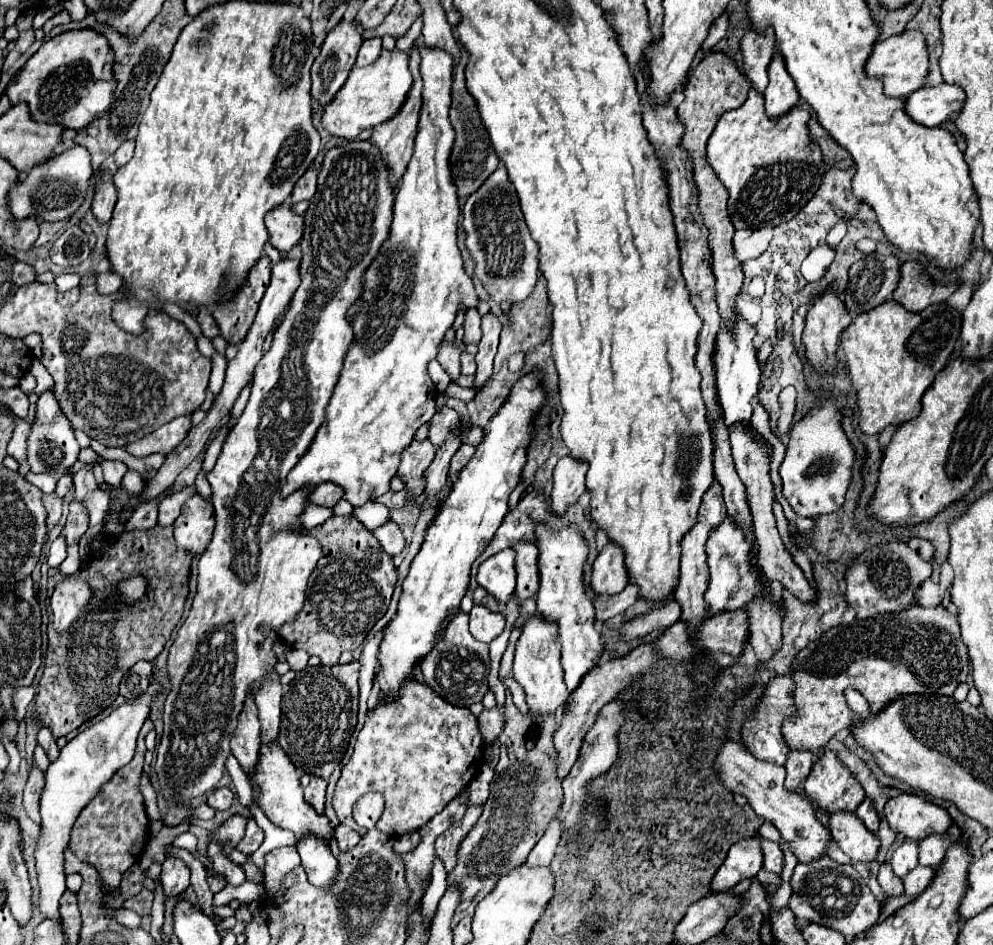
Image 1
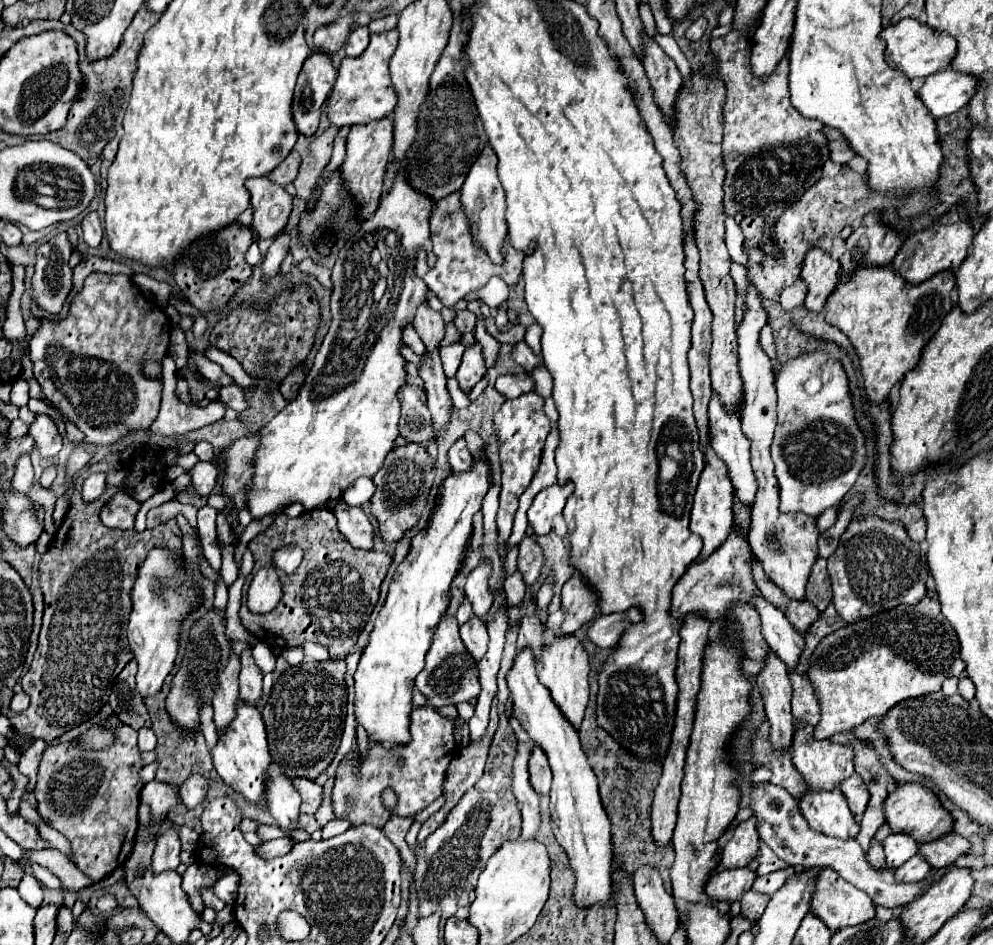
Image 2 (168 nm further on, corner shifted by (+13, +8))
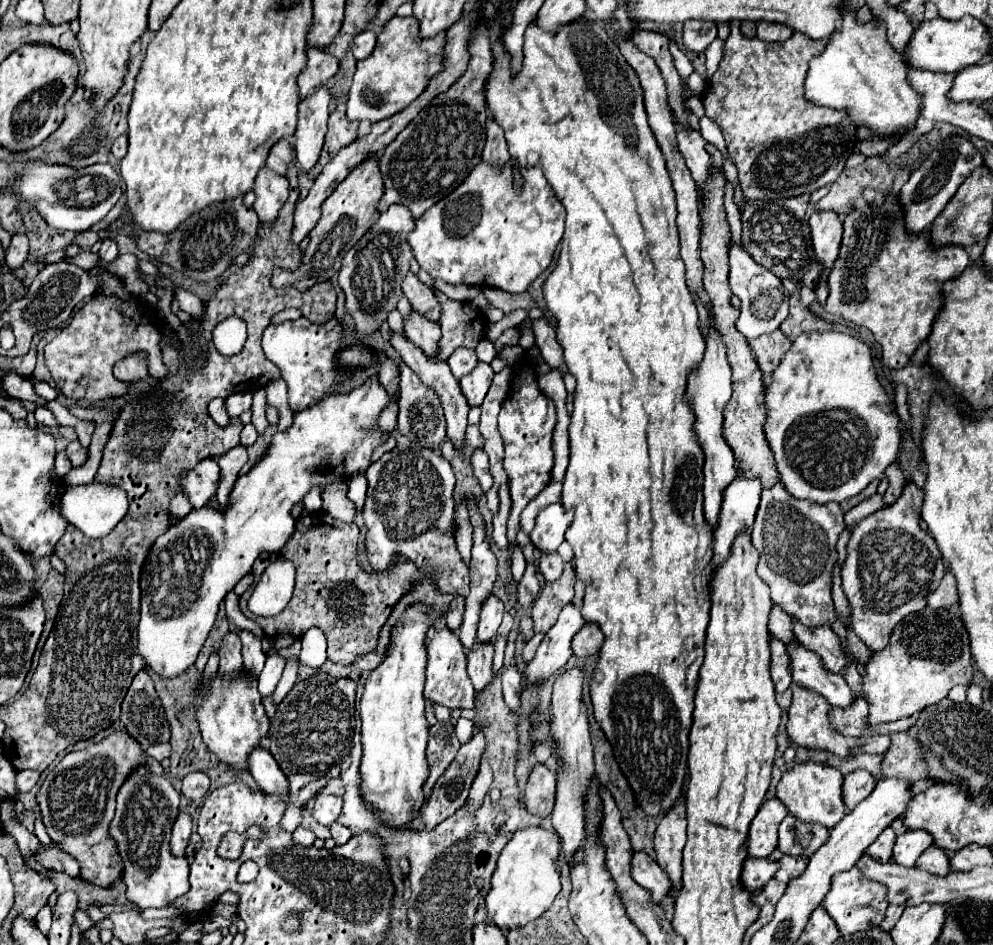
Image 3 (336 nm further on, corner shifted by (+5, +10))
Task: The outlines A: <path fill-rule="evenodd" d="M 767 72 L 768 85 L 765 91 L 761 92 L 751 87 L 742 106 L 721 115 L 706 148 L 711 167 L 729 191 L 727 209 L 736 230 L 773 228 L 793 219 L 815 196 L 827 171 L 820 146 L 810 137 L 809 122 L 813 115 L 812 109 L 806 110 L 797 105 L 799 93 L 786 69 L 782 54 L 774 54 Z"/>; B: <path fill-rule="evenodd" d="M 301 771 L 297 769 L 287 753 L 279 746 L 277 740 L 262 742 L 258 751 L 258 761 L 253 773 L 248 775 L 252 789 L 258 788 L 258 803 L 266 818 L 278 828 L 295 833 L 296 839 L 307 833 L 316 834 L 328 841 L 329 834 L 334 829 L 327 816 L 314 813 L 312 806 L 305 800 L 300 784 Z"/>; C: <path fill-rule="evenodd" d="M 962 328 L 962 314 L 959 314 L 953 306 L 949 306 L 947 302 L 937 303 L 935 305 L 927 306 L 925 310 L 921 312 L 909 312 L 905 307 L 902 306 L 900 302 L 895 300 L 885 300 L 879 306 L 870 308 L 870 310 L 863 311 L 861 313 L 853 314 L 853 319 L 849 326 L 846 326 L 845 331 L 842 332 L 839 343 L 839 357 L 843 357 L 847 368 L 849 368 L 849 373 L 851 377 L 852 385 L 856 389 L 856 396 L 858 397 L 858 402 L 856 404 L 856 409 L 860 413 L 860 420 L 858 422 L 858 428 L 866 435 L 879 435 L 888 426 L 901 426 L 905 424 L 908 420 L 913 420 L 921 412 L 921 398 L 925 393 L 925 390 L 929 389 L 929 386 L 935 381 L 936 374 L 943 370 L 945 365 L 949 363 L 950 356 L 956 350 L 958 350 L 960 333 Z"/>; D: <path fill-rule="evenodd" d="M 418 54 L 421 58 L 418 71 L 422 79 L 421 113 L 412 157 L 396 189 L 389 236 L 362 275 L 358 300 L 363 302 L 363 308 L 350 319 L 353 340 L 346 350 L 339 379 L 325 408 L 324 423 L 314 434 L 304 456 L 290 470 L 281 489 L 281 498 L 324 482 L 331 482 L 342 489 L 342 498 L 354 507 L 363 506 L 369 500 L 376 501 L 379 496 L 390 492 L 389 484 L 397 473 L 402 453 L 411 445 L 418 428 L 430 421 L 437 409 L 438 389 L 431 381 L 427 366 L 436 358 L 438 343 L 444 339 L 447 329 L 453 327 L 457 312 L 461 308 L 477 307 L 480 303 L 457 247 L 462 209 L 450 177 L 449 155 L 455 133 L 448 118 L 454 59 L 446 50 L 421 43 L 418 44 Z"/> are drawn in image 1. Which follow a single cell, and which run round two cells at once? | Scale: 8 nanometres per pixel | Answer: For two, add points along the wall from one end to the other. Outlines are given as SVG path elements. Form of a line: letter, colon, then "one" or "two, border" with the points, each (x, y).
A: two, border (762, 92), (763, 107), (770, 117), (777, 117), (793, 105), (796, 105)
B: one
C: one
D: one

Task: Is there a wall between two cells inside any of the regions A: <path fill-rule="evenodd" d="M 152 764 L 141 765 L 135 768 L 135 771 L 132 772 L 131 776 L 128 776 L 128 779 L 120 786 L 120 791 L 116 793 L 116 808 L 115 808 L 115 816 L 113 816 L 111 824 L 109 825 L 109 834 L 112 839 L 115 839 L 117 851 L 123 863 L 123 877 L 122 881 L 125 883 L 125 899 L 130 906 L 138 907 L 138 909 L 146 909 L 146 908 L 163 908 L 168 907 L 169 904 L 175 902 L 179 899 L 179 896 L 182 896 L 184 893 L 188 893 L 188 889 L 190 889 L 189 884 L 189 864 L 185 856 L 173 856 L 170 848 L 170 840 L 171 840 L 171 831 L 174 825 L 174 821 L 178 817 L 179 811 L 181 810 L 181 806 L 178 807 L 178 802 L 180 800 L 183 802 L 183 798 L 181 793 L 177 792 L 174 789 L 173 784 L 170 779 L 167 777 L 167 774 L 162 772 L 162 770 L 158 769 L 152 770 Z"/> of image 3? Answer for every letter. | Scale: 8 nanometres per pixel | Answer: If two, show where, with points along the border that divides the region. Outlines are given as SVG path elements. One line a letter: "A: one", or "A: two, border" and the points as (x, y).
A: one

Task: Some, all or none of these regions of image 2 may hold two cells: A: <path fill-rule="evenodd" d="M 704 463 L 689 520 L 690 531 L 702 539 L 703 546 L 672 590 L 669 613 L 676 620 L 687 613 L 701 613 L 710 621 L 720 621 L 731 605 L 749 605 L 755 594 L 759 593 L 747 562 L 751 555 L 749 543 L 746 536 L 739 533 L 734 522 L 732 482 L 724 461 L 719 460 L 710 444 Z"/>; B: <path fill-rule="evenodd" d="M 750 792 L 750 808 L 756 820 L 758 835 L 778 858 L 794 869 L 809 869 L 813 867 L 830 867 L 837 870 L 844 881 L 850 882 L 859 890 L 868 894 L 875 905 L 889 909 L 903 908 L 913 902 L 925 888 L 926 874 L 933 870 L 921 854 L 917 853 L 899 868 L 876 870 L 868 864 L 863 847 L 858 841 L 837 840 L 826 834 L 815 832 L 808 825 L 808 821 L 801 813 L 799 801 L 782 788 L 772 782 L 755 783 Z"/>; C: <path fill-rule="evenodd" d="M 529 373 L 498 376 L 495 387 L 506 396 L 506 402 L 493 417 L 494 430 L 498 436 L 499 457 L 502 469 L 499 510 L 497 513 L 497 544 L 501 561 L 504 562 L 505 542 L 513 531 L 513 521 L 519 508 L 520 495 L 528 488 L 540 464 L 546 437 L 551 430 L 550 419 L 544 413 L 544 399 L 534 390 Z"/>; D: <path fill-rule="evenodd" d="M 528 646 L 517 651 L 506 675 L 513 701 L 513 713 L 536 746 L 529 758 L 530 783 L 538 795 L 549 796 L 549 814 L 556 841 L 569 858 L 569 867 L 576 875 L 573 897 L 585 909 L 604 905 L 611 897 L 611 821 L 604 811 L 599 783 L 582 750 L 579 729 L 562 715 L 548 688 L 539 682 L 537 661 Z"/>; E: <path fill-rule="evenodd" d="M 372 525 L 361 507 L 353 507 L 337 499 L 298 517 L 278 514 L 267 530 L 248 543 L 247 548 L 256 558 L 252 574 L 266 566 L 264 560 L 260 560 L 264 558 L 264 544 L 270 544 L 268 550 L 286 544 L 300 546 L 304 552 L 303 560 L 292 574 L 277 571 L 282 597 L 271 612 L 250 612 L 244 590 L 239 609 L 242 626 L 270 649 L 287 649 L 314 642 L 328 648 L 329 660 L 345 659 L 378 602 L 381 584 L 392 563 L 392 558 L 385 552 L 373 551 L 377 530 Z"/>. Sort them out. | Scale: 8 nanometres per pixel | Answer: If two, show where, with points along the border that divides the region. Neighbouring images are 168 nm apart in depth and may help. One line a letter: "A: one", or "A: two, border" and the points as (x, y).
A: two, border (735, 525), (717, 549), (700, 561), (694, 561)
B: two, border (894, 869), (893, 874), (900, 882), (923, 882)
C: two, border (533, 391), (527, 391), (506, 399)
D: two, border (536, 745), (545, 753), (552, 774), (548, 795)
E: two, border (326, 506), (336, 518), (337, 529), (350, 544), (362, 549), (372, 550)

